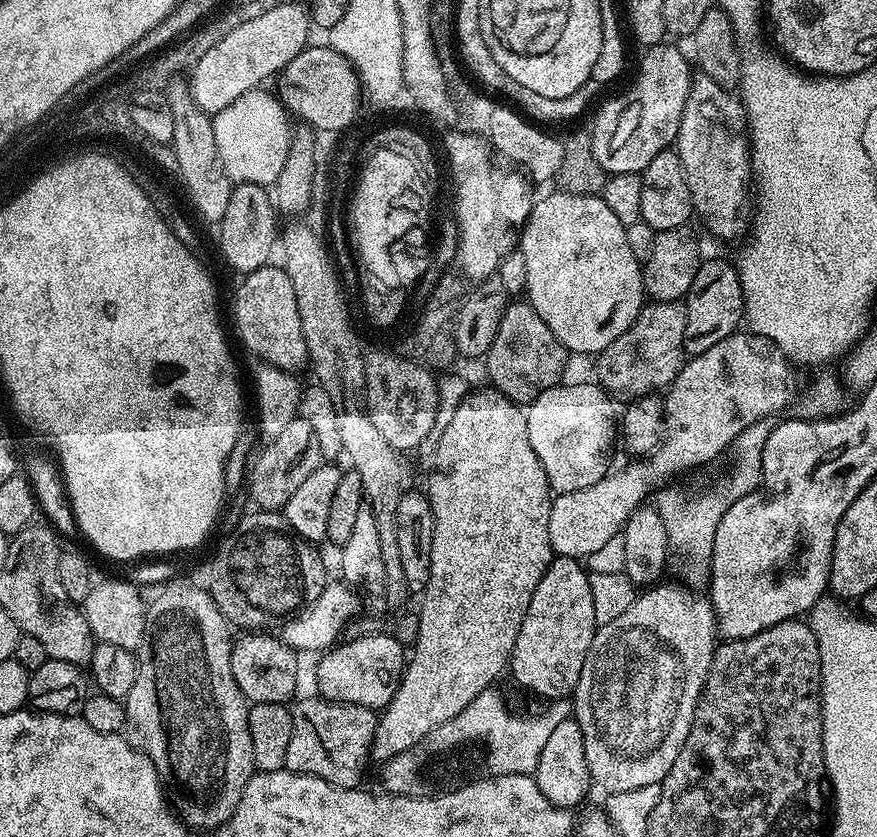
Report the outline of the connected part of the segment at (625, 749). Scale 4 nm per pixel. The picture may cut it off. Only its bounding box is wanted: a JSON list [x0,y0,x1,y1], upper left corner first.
[574,583,718,794]

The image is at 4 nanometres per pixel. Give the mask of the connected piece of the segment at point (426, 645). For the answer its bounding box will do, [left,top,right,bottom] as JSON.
[370,390,554,762]

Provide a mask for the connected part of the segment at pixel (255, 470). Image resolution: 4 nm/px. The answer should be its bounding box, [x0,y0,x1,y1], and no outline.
[246,418,321,510]

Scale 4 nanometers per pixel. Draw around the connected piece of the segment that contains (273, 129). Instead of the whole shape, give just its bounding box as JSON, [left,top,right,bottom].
[213,87,294,185]

